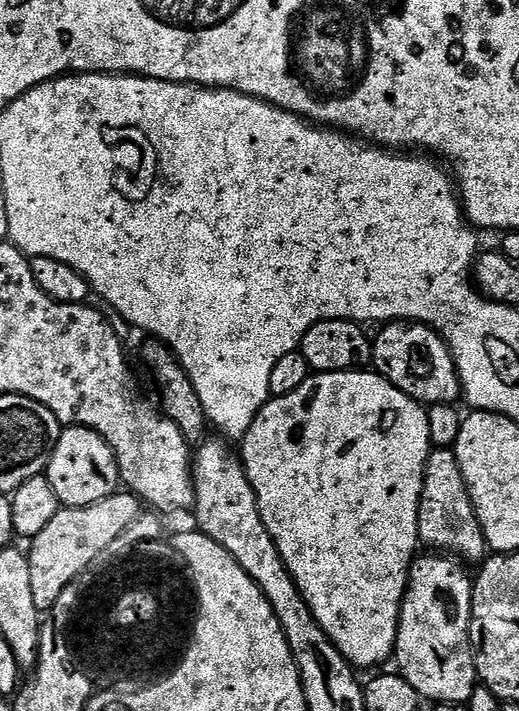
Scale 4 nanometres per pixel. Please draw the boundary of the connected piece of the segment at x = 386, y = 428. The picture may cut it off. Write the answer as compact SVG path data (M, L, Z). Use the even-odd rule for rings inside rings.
M349 370L347 372L317 372L309 376L298 390L285 396L272 396L254 418L250 430L242 441L242 463L256 492L264 525L270 530L278 546L284 565L296 580L314 618L324 627L324 633L338 645L340 652L357 669L372 668L391 657L396 650L396 635L400 632L400 605L408 590L408 578L412 571L416 547L422 544L420 530L420 502L424 499L424 472L428 469L428 458L434 451L429 409L412 396L407 396L392 381L375 370Z

